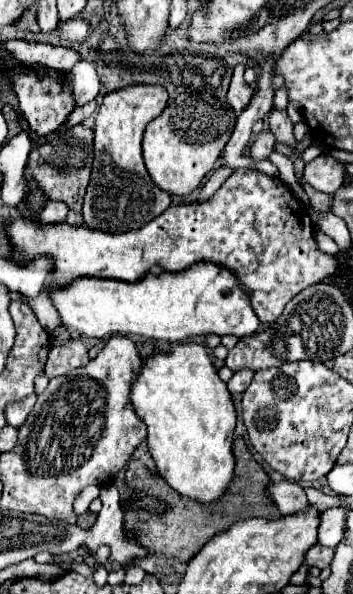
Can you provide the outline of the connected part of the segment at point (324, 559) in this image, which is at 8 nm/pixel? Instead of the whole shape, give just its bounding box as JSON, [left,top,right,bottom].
[303,544,333,568]

